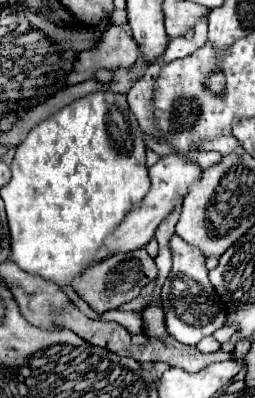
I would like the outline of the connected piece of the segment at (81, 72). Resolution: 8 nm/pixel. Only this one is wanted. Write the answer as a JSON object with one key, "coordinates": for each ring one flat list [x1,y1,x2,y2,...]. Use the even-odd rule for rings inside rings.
{"coordinates":[[110,24,108,32,104,32,96,48,90,48,88,52,76,56,76,64,72,72,66,76,66,86,90,80,94,72,100,68,120,70,122,66,134,64,138,60,138,54,138,46,130,32,124,26]]}

